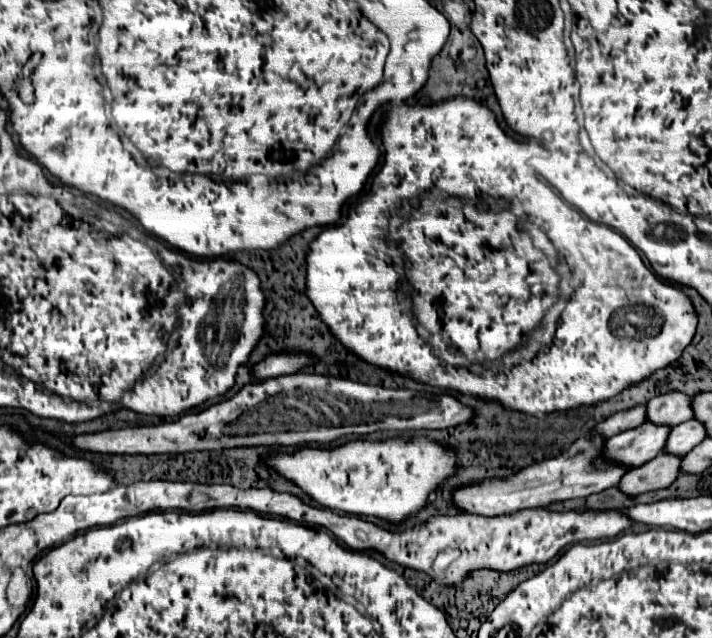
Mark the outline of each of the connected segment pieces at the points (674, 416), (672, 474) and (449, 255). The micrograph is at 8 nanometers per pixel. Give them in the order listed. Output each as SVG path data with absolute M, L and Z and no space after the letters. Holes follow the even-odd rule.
M666 392L662 396L654 396L648 402L648 420L652 422L662 422L668 426L676 426L680 422L686 422L694 418L694 408L692 408L694 396L684 394L684 392Z
M662 452L644 466L628 470L620 480L620 490L630 496L636 496L642 492L668 488L678 478L680 466L682 466L682 456Z
M460 96L436 106L392 106L382 128L386 156L374 182L386 182L386 214L376 216L376 226L388 232L390 218L396 216L398 204L418 200L430 186L446 192L452 200L448 198L446 206L434 202L434 208L420 208L422 214L412 218L412 222L400 230L400 248L406 252L404 268L410 276L412 294L402 292L400 274L386 254L386 238L392 240L390 234L376 238L368 234L362 222L360 226L348 226L348 222L342 222L332 230L324 230L310 244L310 252L306 256L308 298L320 312L320 318L330 326L332 334L356 356L364 358L368 364L408 374L420 382L454 388L464 394L480 394L488 400L502 402L506 408L536 414L568 410L616 396L626 386L648 378L654 370L676 360L690 344L696 332L696 314L688 296L676 286L656 278L656 274L644 266L634 246L614 228L586 220L584 214L560 198L548 182L538 180L538 172L530 164L530 158L536 156L536 148L532 148L536 142L522 142L508 136L488 108ZM484 194L506 202L522 202L526 221L536 224L548 234L548 238L552 238L552 244L560 249L559 264L566 263L572 270L570 287L573 293L565 299L567 310L560 318L554 341L550 346L544 346L544 350L532 360L520 360L512 370L504 366L494 370L476 366L498 360L504 352L514 348L522 332L531 334L540 326L544 312L562 298L560 278L557 270L550 268L546 256L540 250L534 250L530 236L518 228L512 212L490 212L486 208L472 206L484 204ZM418 322L432 332L444 330L444 336L452 340L452 344L456 342L474 368L444 364L438 350L420 338L416 330Z

